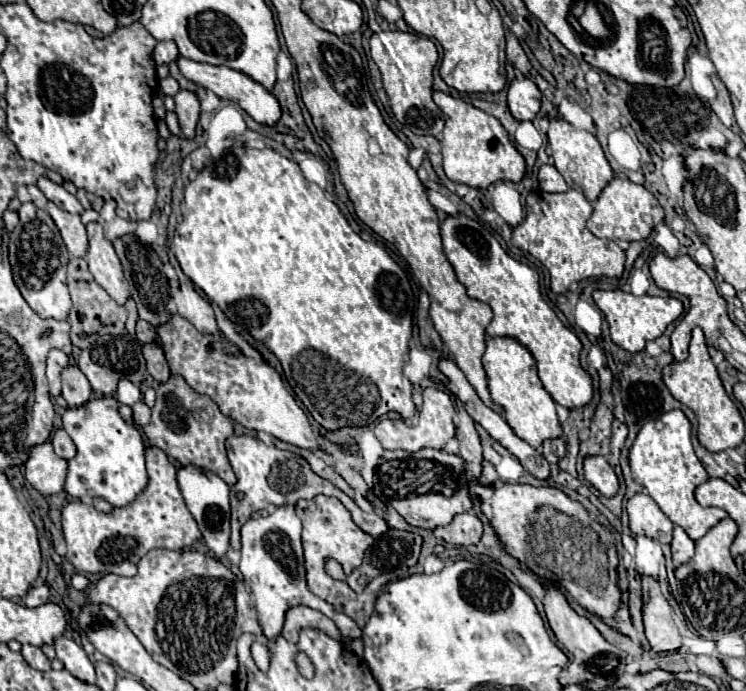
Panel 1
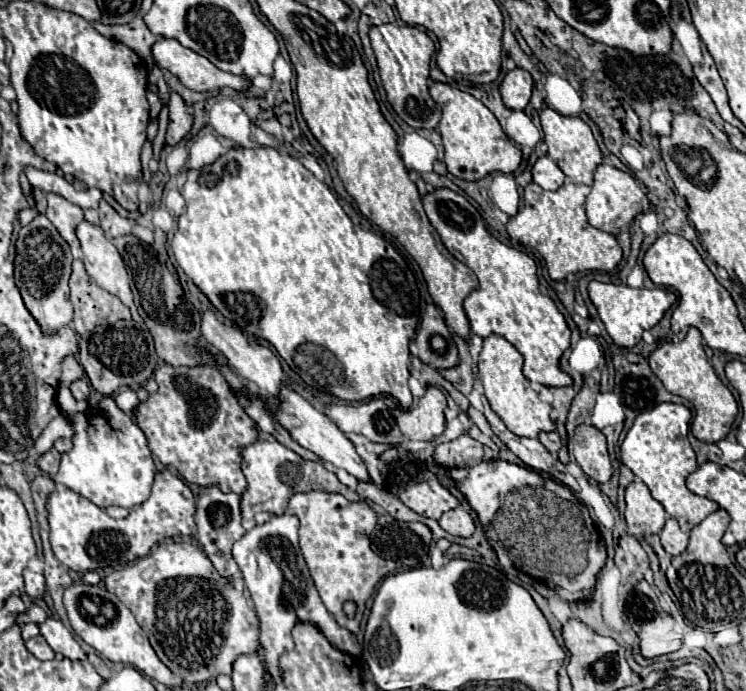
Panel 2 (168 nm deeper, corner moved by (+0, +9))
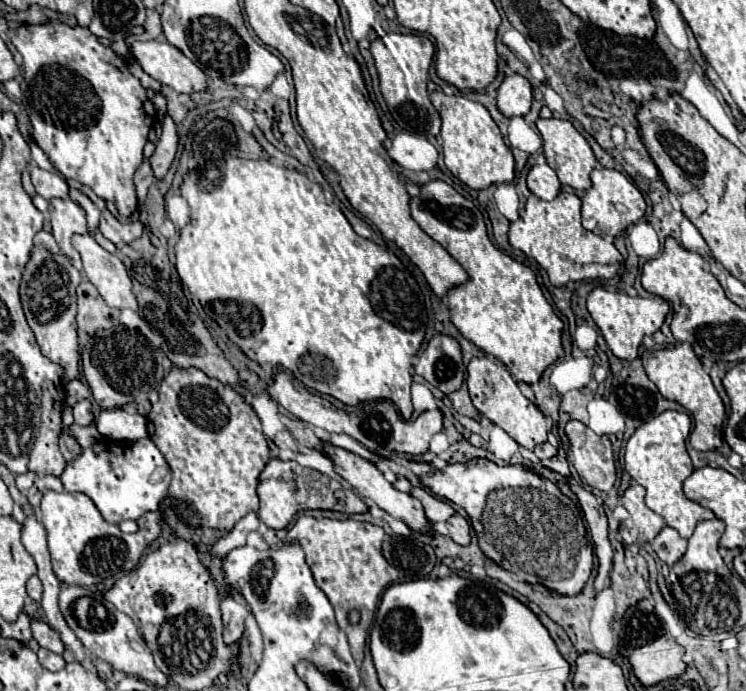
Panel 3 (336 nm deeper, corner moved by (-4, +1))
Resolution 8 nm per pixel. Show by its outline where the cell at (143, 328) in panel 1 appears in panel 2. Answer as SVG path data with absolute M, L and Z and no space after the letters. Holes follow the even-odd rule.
M80 222L76 236L80 240L82 248L82 262L90 278L96 280L100 288L106 292L118 296L128 308L133 320L137 324L144 321L139 315L137 307L132 302L132 290L128 286L128 274L124 268L124 262L116 250L116 246L104 238L100 226L92 226L88 222Z

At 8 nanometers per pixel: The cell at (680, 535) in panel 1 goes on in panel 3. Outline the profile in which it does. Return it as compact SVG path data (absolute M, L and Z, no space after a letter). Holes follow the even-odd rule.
M664 526L660 530L660 534L654 538L652 542L652 548L656 552L656 556L666 562L668 566L674 566L686 552L686 540L670 526Z

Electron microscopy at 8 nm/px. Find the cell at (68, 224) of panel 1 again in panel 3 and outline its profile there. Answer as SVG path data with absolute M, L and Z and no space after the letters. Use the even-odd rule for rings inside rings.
M54 198L50 200L50 224L52 224L52 234L60 246L60 250L74 262L74 266L82 272L82 260L80 254L74 250L74 246L70 244L74 234L86 234L88 226L86 226L86 214L84 210L72 202L72 200L62 200L62 198Z

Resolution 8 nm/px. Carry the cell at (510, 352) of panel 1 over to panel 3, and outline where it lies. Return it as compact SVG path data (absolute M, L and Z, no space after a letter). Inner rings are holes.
M490 356L484 358L472 358L468 364L468 390L474 406L482 412L482 416L490 418L494 424L504 428L520 446L534 450L534 446L548 440L548 426L544 414L538 410L536 404L532 404L518 388L516 380L510 376L510 372L504 368L504 364L496 362Z

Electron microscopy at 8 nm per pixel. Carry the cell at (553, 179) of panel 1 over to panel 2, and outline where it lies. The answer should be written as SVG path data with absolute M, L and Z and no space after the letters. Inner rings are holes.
M542 156L532 166L532 180L544 190L558 190L564 184L564 172L548 156Z

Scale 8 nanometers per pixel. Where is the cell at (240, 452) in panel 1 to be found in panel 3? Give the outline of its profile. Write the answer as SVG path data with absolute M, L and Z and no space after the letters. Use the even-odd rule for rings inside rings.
M272 458L264 470L260 472L258 478L258 498L260 498L260 510L258 510L258 518L260 522L264 522L270 528L286 528L292 520L292 516L300 510L332 510L332 512L344 512L344 514L360 514L366 512L366 504L354 494L354 492L346 492L346 500L338 500L336 498L336 490L340 490L340 482L332 482L330 476L314 472L310 468L300 466L296 460L278 460Z

